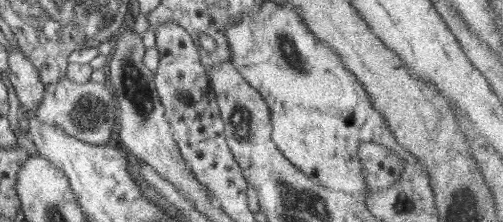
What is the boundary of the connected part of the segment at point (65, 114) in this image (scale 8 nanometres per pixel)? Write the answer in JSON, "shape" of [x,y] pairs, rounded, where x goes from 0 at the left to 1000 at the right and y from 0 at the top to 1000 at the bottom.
{"shape":[[[129,351],[113,374],[91,378],[89,428],[82,437],[68,523],[82,554],[121,577],[133,608],[153,622],[155,635],[209,658],[239,523],[227,455],[229,437],[211,387],[193,387],[177,365],[157,378]]]}

